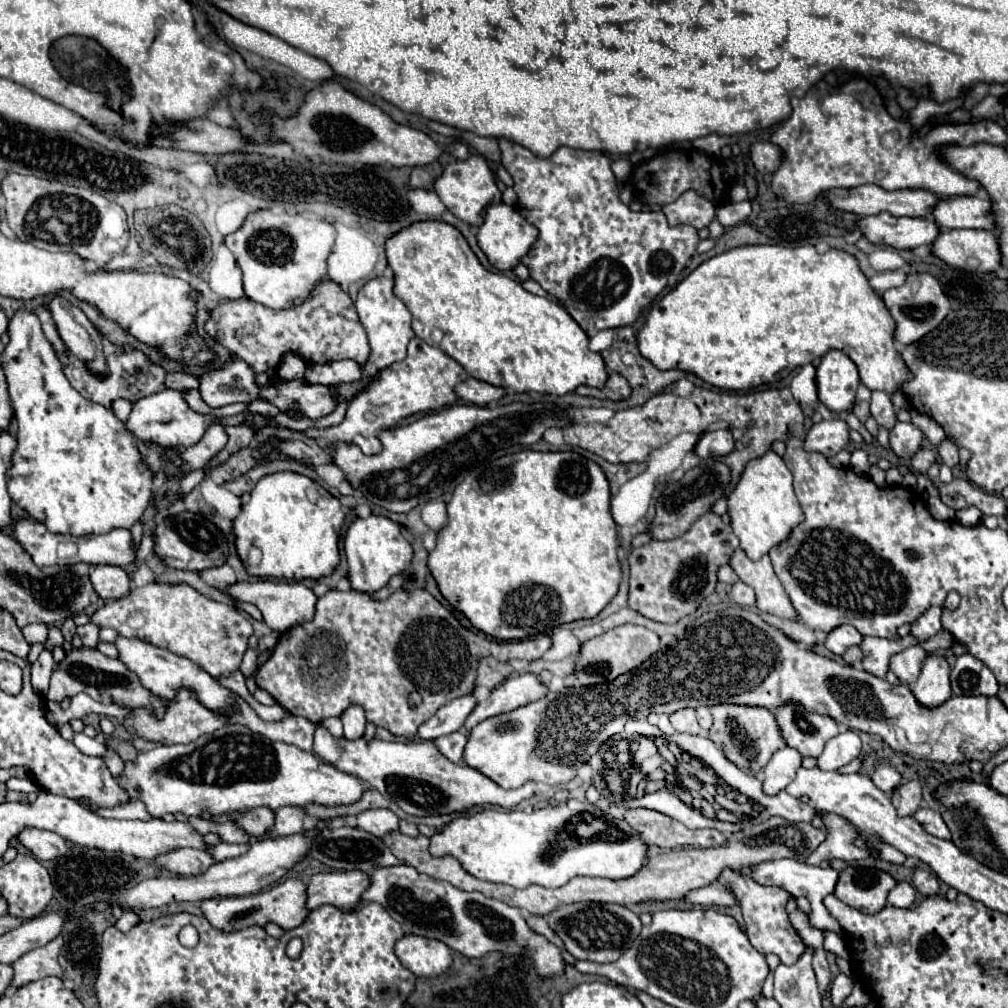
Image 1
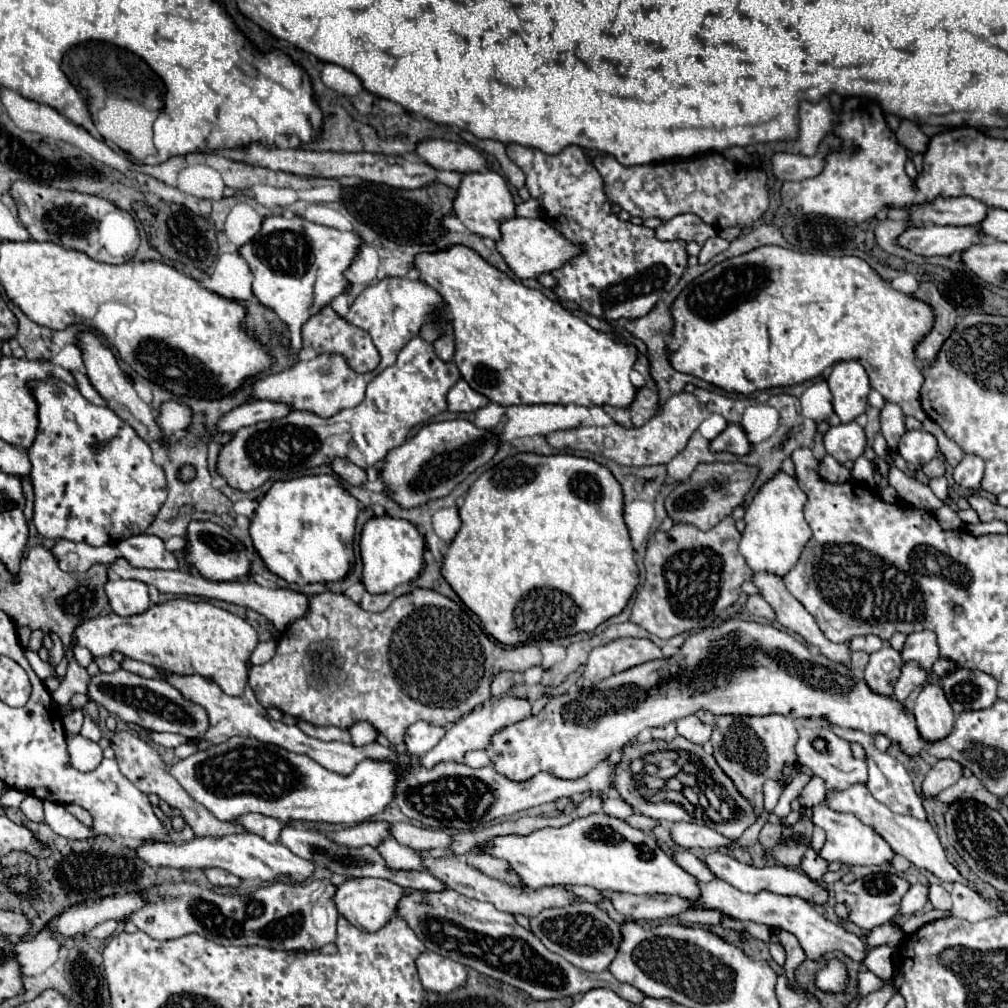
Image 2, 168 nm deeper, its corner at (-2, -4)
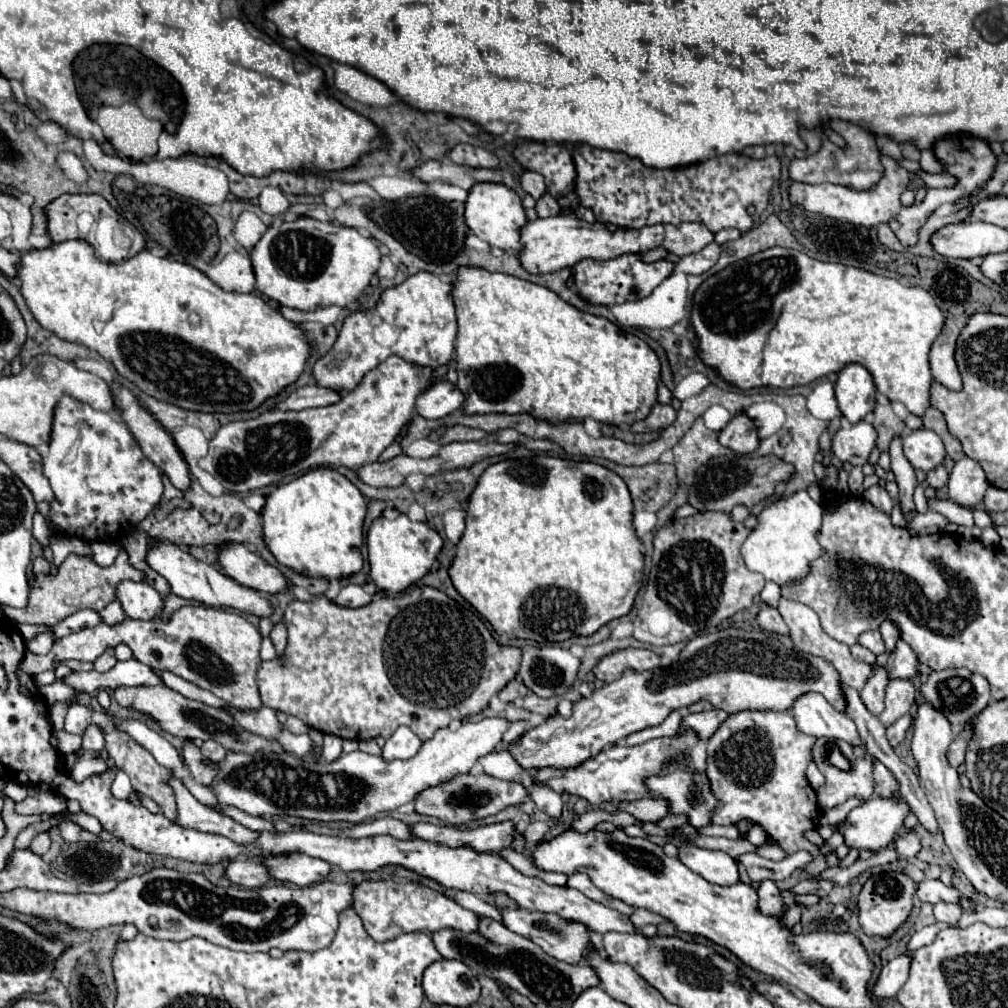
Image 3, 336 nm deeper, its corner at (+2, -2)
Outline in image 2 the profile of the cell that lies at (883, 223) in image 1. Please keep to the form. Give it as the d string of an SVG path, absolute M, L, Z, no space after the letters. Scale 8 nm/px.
M912 225L900 237L898 245L916 255L950 255L968 249L980 241L978 227L942 227L942 225Z

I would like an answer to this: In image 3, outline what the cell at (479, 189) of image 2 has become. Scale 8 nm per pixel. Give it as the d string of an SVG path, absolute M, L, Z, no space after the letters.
M478 183L470 189L466 201L466 225L474 235L490 243L490 247L498 247L510 253L520 253L524 245L520 243L520 231L528 223L528 217L522 207L522 199L502 183Z

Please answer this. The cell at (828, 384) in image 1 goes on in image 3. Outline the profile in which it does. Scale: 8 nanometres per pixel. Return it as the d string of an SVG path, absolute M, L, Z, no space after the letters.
M846 365L838 373L836 399L842 415L850 423L862 421L876 407L876 385L872 375L862 365Z

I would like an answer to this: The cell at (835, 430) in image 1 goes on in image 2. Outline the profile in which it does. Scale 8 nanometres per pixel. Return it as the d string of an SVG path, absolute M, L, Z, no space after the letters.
M854 421L830 427L824 435L824 447L826 447L826 453L840 463L854 461L864 453L864 447L866 447L864 429Z

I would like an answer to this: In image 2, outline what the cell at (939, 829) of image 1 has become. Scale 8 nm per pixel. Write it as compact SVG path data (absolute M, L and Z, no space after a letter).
M822 719L822 723L824 723L826 727L830 727L830 729L832 729L836 735L840 735L842 739L846 739L846 741L856 741L856 743L860 743L860 745L866 749L866 755L868 755L868 759L866 759L866 763L868 763L868 781L866 781L866 785L868 785L868 789L870 789L870 793L872 793L874 799L878 799L880 803L884 803L886 807L890 807L894 813L912 815L912 817L916 817L916 819L920 819L920 821L928 821L928 815L926 815L926 811L924 811L924 807L922 807L922 799L920 799L920 795L914 791L914 785L912 785L912 779L910 779L908 771L906 771L904 765L898 763L894 757L890 757L888 753L878 751L878 749L874 747L872 735L866 735L866 733L862 733L862 731L852 731L852 729L846 731L846 729L840 729L840 727L836 727L836 725L830 725L830 723L824 721L824 719Z

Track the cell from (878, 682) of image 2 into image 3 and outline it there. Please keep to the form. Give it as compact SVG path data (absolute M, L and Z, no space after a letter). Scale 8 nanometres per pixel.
M874 665L874 675L868 679L866 687L860 691L860 697L866 709L872 715L880 715L884 711L884 689L888 685L888 675L882 667Z

